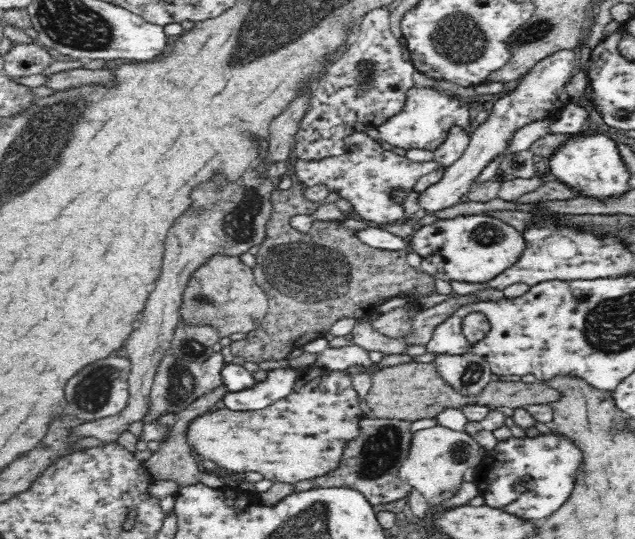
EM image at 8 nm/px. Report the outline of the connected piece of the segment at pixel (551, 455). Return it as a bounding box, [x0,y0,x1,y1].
[474,431,583,520]

